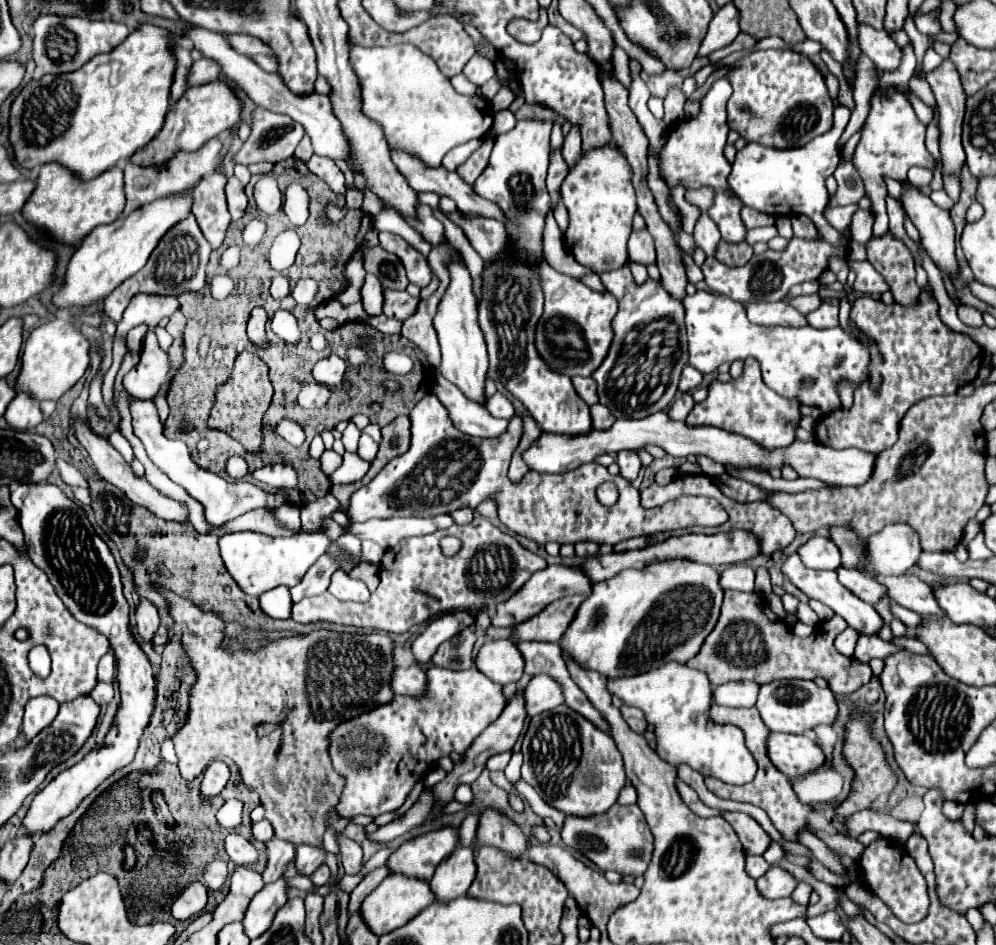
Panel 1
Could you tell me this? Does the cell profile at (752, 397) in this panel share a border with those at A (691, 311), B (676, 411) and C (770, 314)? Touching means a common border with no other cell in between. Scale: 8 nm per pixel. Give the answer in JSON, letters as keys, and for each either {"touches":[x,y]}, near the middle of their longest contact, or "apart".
{"A":{"touches":[769,386]},"B":{"touches":[690,411]},"C":"apart"}

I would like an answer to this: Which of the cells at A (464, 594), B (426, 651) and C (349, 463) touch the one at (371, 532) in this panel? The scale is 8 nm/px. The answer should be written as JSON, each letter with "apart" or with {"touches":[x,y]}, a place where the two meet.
{"A":{"touches":[420,535]},"B":"apart","C":"apart"}

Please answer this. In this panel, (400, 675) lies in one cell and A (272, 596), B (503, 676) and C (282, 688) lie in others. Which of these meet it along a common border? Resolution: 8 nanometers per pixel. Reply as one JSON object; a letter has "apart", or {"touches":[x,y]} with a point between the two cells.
{"A":"apart","B":"apart","C":{"touches":[390,681]}}

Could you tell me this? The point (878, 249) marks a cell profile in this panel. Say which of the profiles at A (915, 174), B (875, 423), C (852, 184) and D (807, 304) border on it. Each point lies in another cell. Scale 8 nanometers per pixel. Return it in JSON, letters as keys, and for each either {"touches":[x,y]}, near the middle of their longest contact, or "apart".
{"A":"apart","B":{"touches":[912,303]},"C":"apart","D":"apart"}

